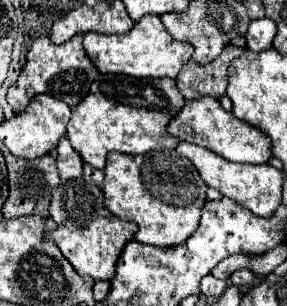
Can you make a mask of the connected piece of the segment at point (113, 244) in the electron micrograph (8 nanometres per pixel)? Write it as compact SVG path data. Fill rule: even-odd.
M85 179L61 181L51 193L49 215L57 223L57 229L51 233L51 239L57 243L61 253L69 259L77 273L97 279L113 279L115 265L127 241L137 233L137 225L131 221L121 221L113 217L103 205L103 191L97 185L87 183Z

